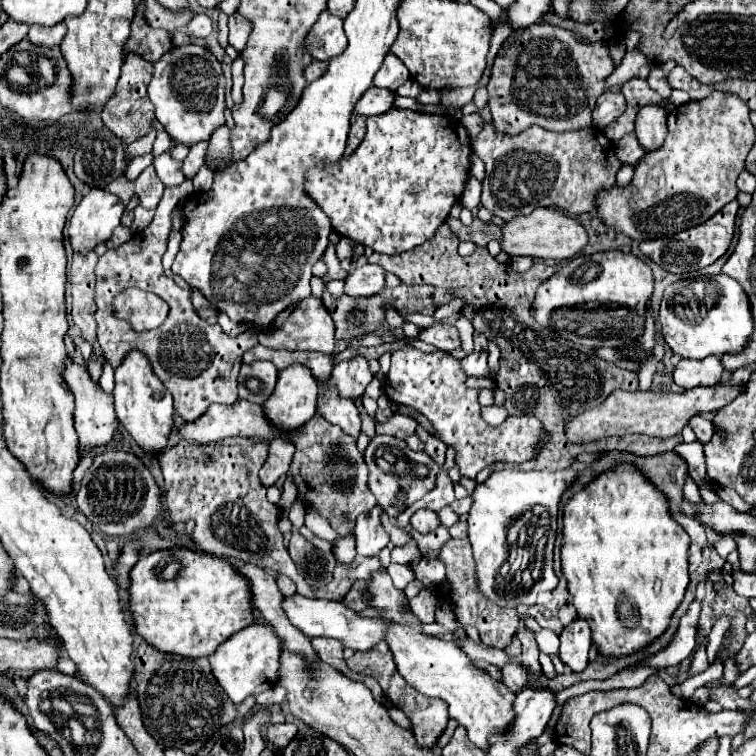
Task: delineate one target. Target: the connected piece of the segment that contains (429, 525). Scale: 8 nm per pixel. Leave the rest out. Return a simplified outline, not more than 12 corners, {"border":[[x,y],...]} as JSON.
{"border":[[417,510],[411,526],[427,534],[439,526],[433,510]]}

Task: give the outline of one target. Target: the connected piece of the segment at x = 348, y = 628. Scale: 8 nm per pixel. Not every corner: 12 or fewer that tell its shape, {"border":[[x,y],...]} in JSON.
{"border":[[283,598],[289,622],[305,636],[369,650],[389,622],[361,618],[343,602]]}

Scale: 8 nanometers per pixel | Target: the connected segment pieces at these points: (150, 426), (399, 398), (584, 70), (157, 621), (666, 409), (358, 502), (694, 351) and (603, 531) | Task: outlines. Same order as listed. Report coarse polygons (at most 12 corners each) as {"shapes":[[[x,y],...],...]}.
{"shapes":[[[133,350],[115,370],[115,412],[157,456],[173,430],[171,392]],[[407,346],[385,394],[431,422],[459,474],[535,458],[533,416],[481,418],[479,388],[455,356]],[[531,24],[487,84],[493,126],[591,126],[607,42]],[[187,548],[129,574],[135,632],[209,656],[251,626],[249,582]],[[743,386],[681,394],[615,390],[567,422],[567,438],[677,436]],[[319,416],[289,440],[297,500],[339,536],[377,504],[357,440]],[[725,274],[667,286],[665,344],[681,358],[739,352],[755,330]],[[629,464],[563,512],[583,672],[645,650],[689,586],[689,538]]]}

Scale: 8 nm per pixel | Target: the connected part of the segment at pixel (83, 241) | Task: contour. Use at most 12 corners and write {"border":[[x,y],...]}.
{"border":[[93,188],[75,208],[69,242],[87,254],[111,238],[125,206]]}

